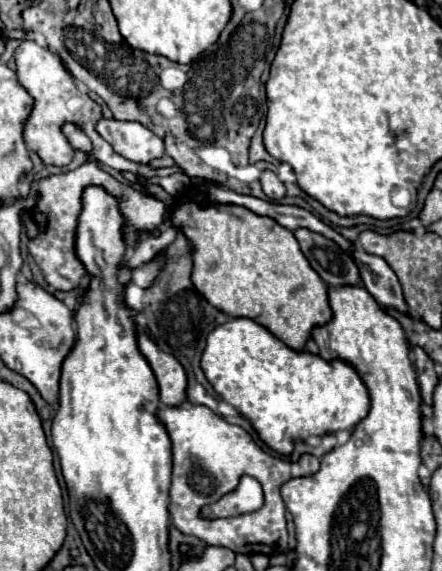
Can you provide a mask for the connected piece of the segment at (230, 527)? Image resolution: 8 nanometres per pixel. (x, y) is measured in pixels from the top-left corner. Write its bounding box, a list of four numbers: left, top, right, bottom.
[158,403,320,555]

